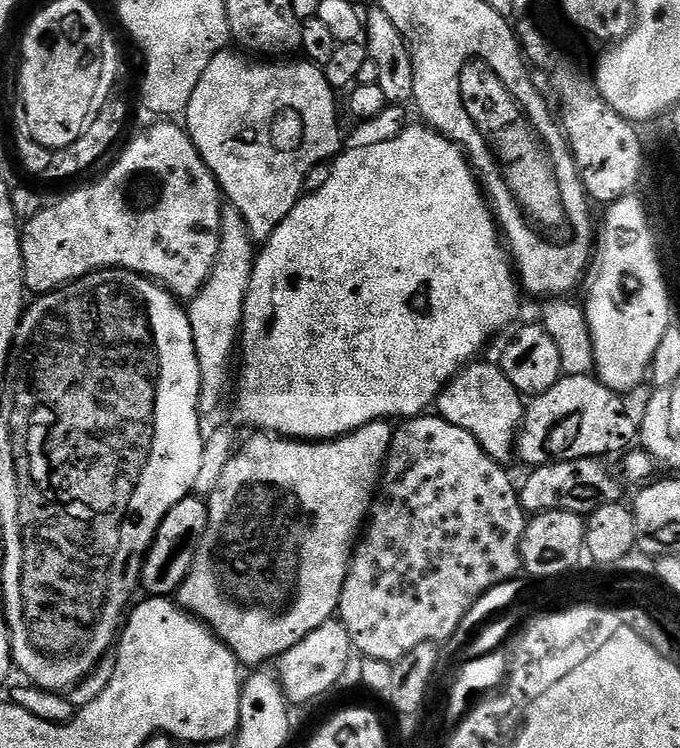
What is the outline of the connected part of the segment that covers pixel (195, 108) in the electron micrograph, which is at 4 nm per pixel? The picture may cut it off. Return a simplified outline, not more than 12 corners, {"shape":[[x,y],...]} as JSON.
{"shape":[[231,50],[186,131],[253,241],[342,151],[311,62]]}

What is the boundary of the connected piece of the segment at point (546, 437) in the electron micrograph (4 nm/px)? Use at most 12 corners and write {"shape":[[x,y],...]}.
{"shape":[[595,375],[561,378],[527,405],[527,466],[608,458],[638,424]]}

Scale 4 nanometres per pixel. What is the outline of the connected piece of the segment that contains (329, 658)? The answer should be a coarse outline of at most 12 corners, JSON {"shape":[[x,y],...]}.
{"shape":[[327,620],[278,657],[289,705],[324,696],[348,672],[350,634]]}

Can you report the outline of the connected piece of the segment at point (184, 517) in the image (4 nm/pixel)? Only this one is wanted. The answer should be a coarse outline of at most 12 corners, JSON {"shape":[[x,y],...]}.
{"shape":[[182,498],[158,526],[139,587],[172,598],[188,577],[208,506]]}

